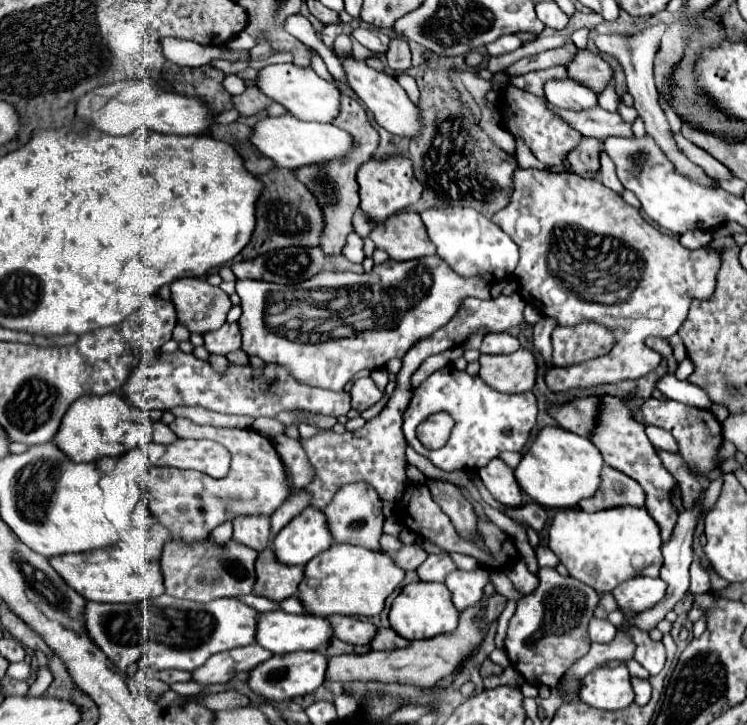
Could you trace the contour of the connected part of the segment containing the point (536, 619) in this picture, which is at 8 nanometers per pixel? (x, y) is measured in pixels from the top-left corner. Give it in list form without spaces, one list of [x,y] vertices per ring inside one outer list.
[[[541,567],[537,577],[539,587],[517,603],[517,611],[509,621],[505,651],[511,665],[525,677],[525,681],[537,687],[555,687],[561,675],[589,651],[591,641],[587,627],[595,607],[599,605],[601,593],[589,585],[583,585],[579,579],[559,575],[553,567]]]

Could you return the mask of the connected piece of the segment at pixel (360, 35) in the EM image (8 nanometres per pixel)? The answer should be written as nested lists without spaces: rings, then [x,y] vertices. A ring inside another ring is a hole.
[[[357,27],[353,29],[353,37],[365,45],[367,49],[371,49],[375,55],[381,55],[387,51],[387,45],[389,45],[389,35],[381,29],[371,29],[371,27]]]

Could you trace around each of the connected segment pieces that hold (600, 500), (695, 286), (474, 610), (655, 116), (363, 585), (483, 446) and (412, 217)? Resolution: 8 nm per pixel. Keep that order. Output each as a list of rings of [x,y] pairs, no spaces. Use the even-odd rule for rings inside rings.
[[[603,467],[601,471],[601,485],[595,491],[593,497],[579,501],[579,507],[583,511],[601,511],[611,509],[619,505],[633,505],[643,507],[645,505],[645,493],[639,487],[637,481],[623,475],[621,471],[615,471],[611,467]]]
[[[517,169],[513,173],[513,185],[515,189],[509,197],[509,205],[499,209],[491,221],[501,227],[519,247],[521,259],[515,269],[515,279],[521,285],[519,293],[531,301],[541,311],[541,315],[553,317],[559,325],[579,325],[593,321],[607,327],[615,335],[615,343],[607,355],[565,369],[549,371],[545,377],[547,387],[553,393],[563,393],[601,383],[639,379],[655,371],[663,357],[649,349],[645,339],[649,335],[669,339],[673,331],[677,331],[685,321],[687,309],[695,299],[709,301],[713,297],[717,271],[721,267],[721,253],[709,249],[709,245],[687,249],[677,239],[663,235],[601,181],[575,177],[575,173]]]
[[[503,595],[491,597],[487,601],[487,609],[483,609],[483,627],[477,625],[473,619],[479,615],[479,605],[465,609],[459,617],[459,625],[451,633],[443,633],[431,639],[423,641],[411,641],[407,649],[395,649],[395,651],[369,651],[365,655],[337,655],[331,657],[327,666],[327,679],[329,681],[379,681],[379,683],[399,683],[399,685],[413,685],[413,687],[431,687],[435,685],[441,677],[453,673],[453,669],[471,655],[471,651],[483,641],[489,623],[495,621],[501,611],[505,609],[507,599]]]
[[[653,25],[653,27],[647,27],[647,29],[643,29],[641,33],[637,33],[633,37],[623,37],[623,35],[597,35],[595,37],[595,43],[597,43],[597,49],[599,51],[613,55],[623,65],[625,75],[627,75],[629,93],[635,99],[635,109],[639,111],[639,117],[643,119],[647,133],[655,139],[655,143],[661,147],[661,151],[667,155],[667,159],[675,165],[675,169],[681,175],[685,175],[685,177],[689,177],[689,179],[693,179],[693,181],[697,181],[701,185],[709,185],[709,183],[713,183],[709,179],[709,175],[703,173],[703,169],[699,169],[699,165],[687,161],[687,157],[683,157],[679,149],[675,149],[677,143],[671,137],[671,133],[673,133],[671,131],[671,125],[669,125],[669,121],[667,121],[667,117],[665,117],[665,113],[663,113],[663,109],[659,107],[659,101],[657,101],[657,87],[655,87],[655,79],[653,79],[653,59],[655,59],[655,53],[659,49],[659,41],[661,41],[663,31],[665,31],[665,25]]]
[[[333,543],[331,549],[319,553],[305,565],[305,577],[299,583],[297,599],[309,615],[375,617],[383,611],[385,599],[403,581],[403,577],[405,571],[397,569],[387,553],[375,553],[355,545]]]
[[[447,365],[427,377],[413,391],[413,399],[403,417],[403,433],[417,453],[425,455],[435,467],[443,471],[479,469],[487,465],[487,461],[495,459],[501,451],[521,451],[535,425],[535,417],[537,399],[531,391],[519,395],[499,393],[495,389],[489,389],[487,383],[483,383],[479,377],[471,377],[467,371],[459,371],[453,365]],[[439,411],[447,411],[455,419],[455,429],[451,431],[451,437],[443,449],[431,451],[419,443],[419,439],[415,437],[415,427],[427,415]]]
[[[399,213],[399,217],[391,217],[391,221],[377,225],[369,237],[377,249],[387,251],[395,261],[409,261],[437,253],[419,213]]]

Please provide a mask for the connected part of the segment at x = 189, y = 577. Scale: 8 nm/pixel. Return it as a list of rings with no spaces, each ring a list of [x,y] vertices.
[[[213,539],[195,545],[183,545],[181,541],[169,541],[161,555],[161,573],[165,579],[165,593],[175,599],[189,599],[197,603],[209,603],[219,597],[247,595],[255,583],[255,559],[257,553],[233,539],[227,545],[217,545]]]

